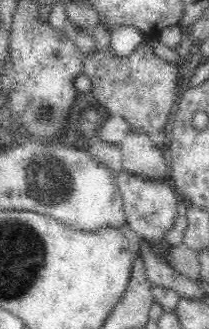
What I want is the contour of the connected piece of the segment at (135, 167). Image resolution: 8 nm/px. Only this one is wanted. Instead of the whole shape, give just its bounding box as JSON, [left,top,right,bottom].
[119,130,169,181]

